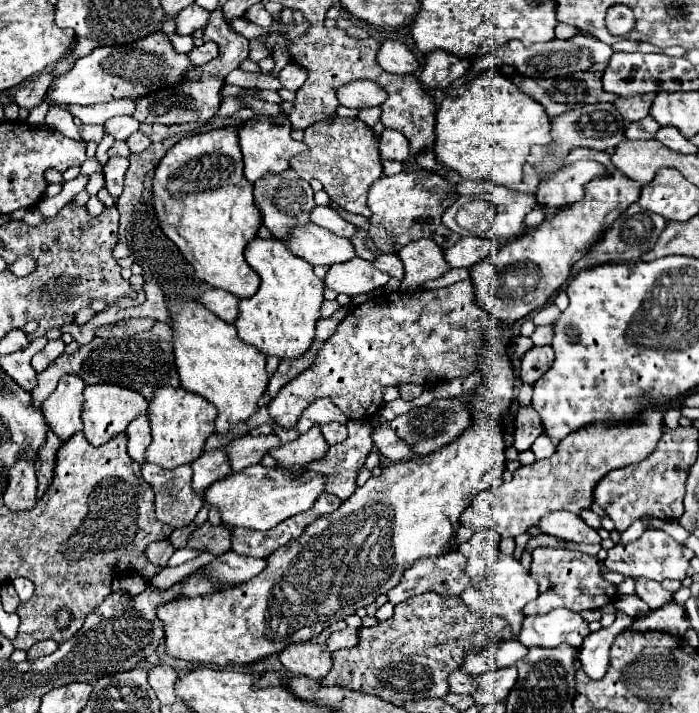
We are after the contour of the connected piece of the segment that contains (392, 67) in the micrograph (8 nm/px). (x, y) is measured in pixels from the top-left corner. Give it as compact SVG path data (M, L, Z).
M385 39L381 43L377 61L385 71L395 75L409 75L419 67L415 55L397 39Z

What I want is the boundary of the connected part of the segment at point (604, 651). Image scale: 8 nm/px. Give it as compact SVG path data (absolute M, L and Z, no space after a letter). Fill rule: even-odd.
M617 611L617 619L611 627L607 629L601 629L597 633L591 633L583 645L581 645L581 651L579 651L579 659L581 659L581 667L583 671L599 681L603 679L603 675L607 673L607 667L609 667L609 649L611 649L611 643L615 639L617 633L629 629L633 623L633 617L625 615L623 611Z

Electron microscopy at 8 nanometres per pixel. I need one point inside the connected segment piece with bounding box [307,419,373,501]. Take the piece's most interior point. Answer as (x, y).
(341, 462)

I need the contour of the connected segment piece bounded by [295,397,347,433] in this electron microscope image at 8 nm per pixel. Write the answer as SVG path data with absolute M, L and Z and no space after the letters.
M329 397L317 399L317 401L313 401L313 403L301 413L301 417L299 417L297 423L295 423L295 431L305 433L305 431L309 431L315 423L325 425L325 423L329 423L329 421L345 423L347 419L345 419L345 415L339 411L339 407L337 407Z

